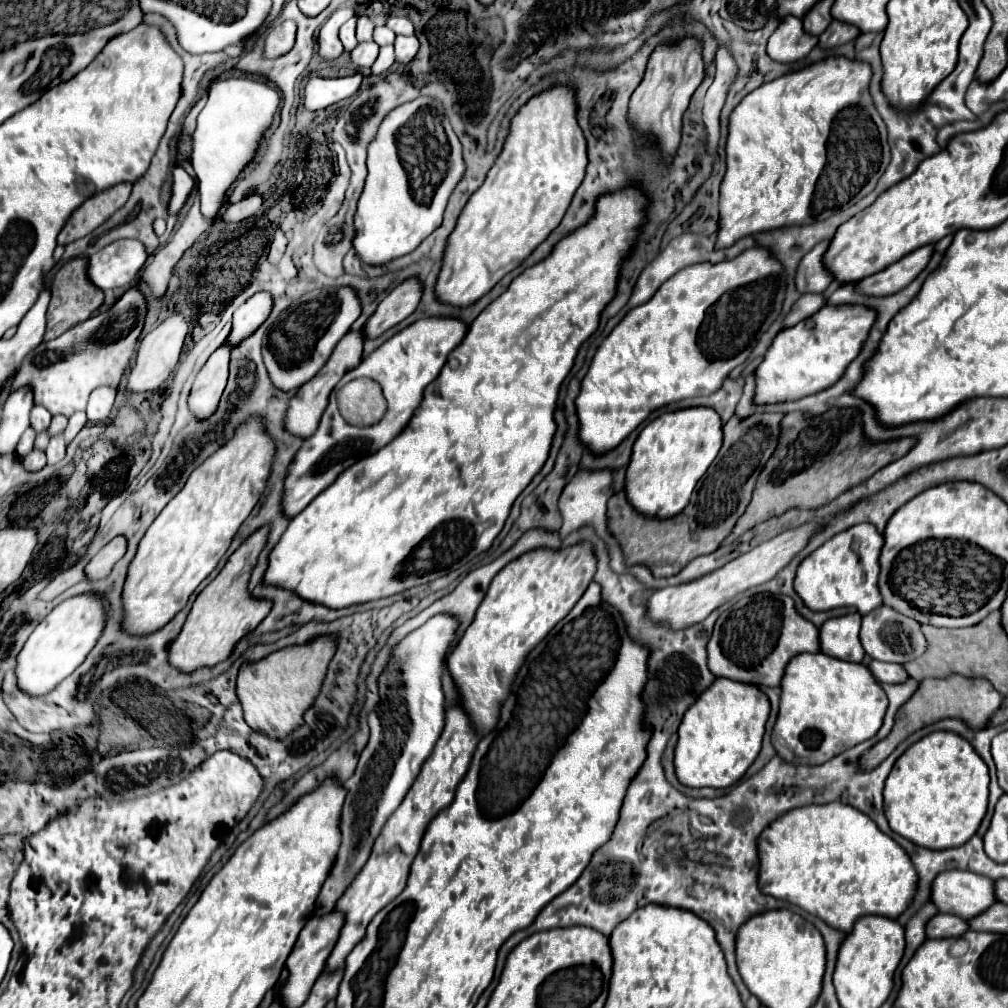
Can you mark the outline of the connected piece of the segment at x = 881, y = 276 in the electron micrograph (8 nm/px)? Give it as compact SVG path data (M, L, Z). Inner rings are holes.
M935 244L917 248L915 252L893 262L885 270L861 280L859 290L865 294L871 294L871 296L887 296L887 294L899 292L909 282L913 282L917 278L917 274L929 264L933 252L935 252Z

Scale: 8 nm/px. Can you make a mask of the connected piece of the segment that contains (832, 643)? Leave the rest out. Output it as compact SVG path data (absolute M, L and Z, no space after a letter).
M859 612L839 618L829 618L821 626L821 652L839 660L861 662L865 650L859 642L859 626L861 626Z

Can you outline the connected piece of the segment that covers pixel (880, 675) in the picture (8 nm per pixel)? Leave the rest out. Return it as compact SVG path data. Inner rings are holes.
M873 660L869 664L869 668L877 676L877 680L883 682L883 684L901 684L901 682L905 682L909 678L907 670L901 664L889 664L889 662Z

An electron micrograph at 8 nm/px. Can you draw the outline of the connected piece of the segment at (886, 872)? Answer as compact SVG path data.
M843 802L809 804L781 814L759 834L757 850L759 888L763 894L787 900L845 934L853 928L855 920L865 914L897 918L907 908L909 894L913 894L913 878L917 878L909 856L899 844L883 834L867 814Z

